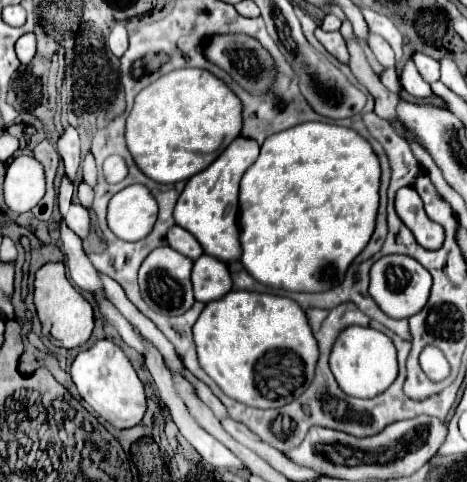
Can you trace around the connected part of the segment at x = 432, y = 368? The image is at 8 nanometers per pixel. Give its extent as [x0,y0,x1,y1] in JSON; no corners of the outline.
[420,346,450,382]

